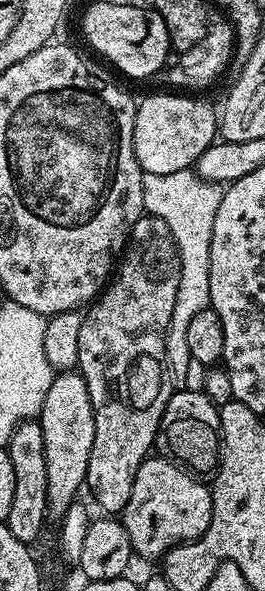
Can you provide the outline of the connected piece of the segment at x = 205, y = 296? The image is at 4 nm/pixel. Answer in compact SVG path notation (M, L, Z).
M192 169L144 177L145 212L166 221L166 229L170 229L170 237L174 237L180 258L178 297L174 297L174 313L162 344L176 389L189 386L188 370L194 367L190 348L186 345L186 329L194 316L210 305L210 237L214 233L214 213L218 213L218 205L222 205L224 188L225 184L206 181Z

